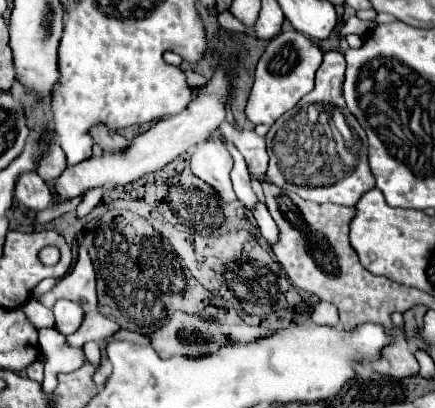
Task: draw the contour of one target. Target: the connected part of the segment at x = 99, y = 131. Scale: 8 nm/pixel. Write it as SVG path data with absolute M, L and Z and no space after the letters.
M96 124L90 128L90 136L102 150L122 150L126 144L130 144L120 132L114 132L106 124Z

